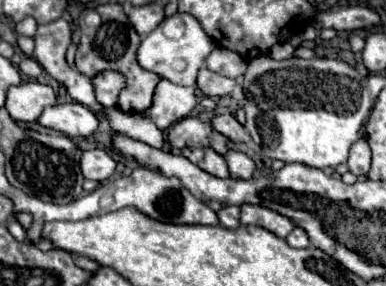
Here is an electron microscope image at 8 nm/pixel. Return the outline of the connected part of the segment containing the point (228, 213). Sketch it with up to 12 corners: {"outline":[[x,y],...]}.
{"outline":[[234,205],[220,209],[218,219],[224,227],[240,225],[240,211]]}

